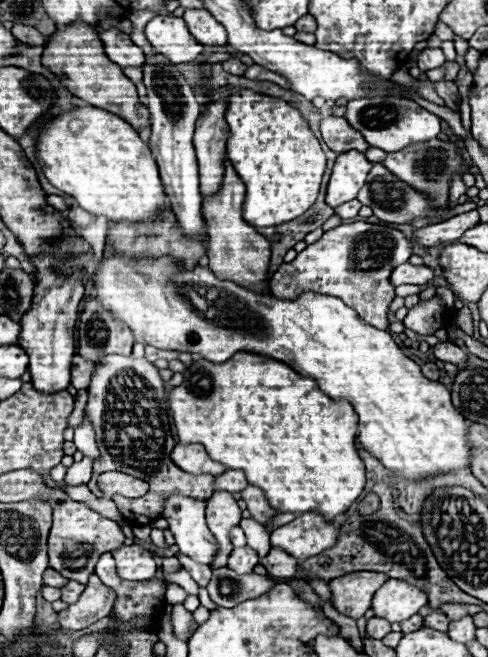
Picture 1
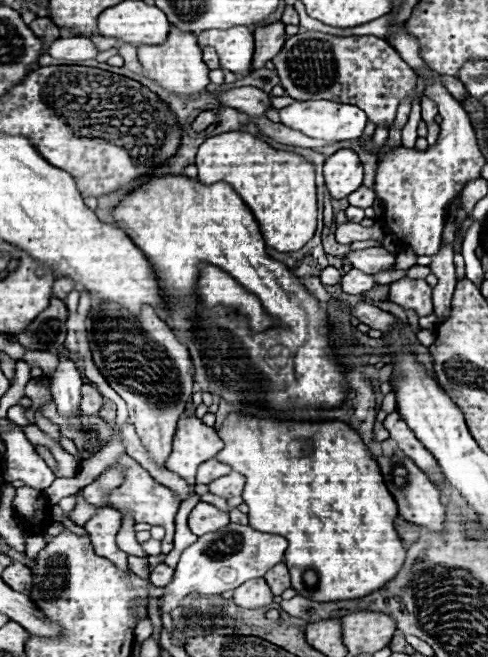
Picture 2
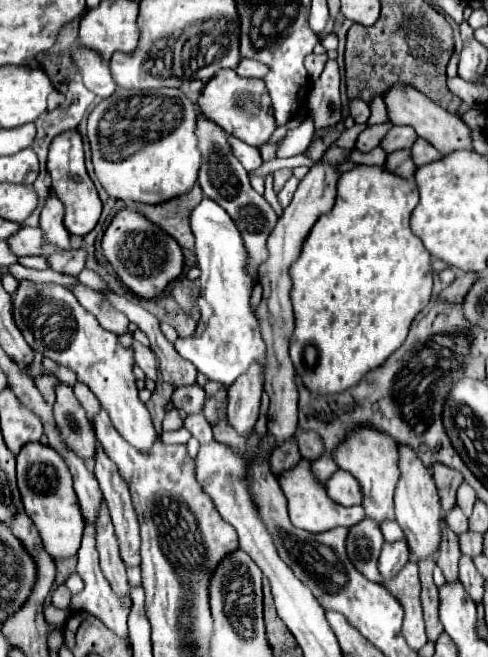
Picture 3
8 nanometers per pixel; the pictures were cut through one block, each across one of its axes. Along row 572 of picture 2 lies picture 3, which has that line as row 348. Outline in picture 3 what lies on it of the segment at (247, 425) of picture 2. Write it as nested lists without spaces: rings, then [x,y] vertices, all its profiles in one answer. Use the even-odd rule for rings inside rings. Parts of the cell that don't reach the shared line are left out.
[[[358,164],[356,168],[352,168],[340,176],[338,196],[336,196],[334,208],[316,220],[310,234],[306,236],[306,242],[302,244],[302,252],[300,252],[298,260],[290,266],[290,278],[292,278],[290,300],[294,306],[294,318],[296,318],[296,328],[294,328],[294,334],[290,338],[290,358],[294,362],[296,374],[302,376],[302,382],[308,390],[314,390],[320,394],[332,394],[332,392],[346,390],[346,388],[354,386],[354,382],[360,382],[360,378],[366,372],[370,372],[374,366],[380,366],[394,350],[398,350],[398,346],[402,346],[402,342],[408,336],[410,322],[430,302],[430,294],[432,294],[432,266],[430,266],[430,262],[432,262],[432,256],[422,246],[420,238],[414,236],[410,230],[410,214],[416,208],[416,204],[418,204],[418,188],[416,188],[414,180],[406,180],[402,176],[396,176],[396,174],[388,172],[386,166]]]

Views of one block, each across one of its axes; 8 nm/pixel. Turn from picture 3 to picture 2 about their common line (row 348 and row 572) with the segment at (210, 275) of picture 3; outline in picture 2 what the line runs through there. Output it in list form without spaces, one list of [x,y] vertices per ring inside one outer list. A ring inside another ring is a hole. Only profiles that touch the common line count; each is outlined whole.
[[[232,522],[216,532],[200,536],[198,542],[194,542],[190,548],[182,552],[174,580],[166,586],[166,594],[162,596],[164,604],[160,610],[162,612],[174,610],[176,606],[180,606],[180,600],[190,592],[198,592],[202,596],[222,594],[226,590],[238,588],[250,578],[264,576],[272,566],[284,560],[286,546],[288,542],[282,536],[264,534],[250,526],[240,526]]]

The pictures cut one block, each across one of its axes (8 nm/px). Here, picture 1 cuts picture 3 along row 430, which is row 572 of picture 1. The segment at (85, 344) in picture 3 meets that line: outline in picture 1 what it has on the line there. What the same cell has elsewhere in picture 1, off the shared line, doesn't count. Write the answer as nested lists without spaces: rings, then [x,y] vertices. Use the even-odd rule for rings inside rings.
[[[142,544],[120,546],[112,552],[118,574],[124,580],[148,580],[156,574],[156,558]]]

